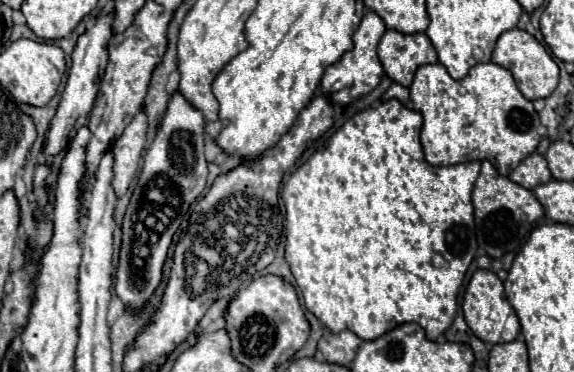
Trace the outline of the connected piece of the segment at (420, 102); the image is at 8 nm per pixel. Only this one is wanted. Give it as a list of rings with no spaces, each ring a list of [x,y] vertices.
[[[440,62],[420,66],[410,98],[424,118],[420,140],[432,166],[490,160],[502,176],[508,176],[540,142],[538,112],[518,90],[512,72],[500,64],[476,64],[462,80],[454,80]]]

